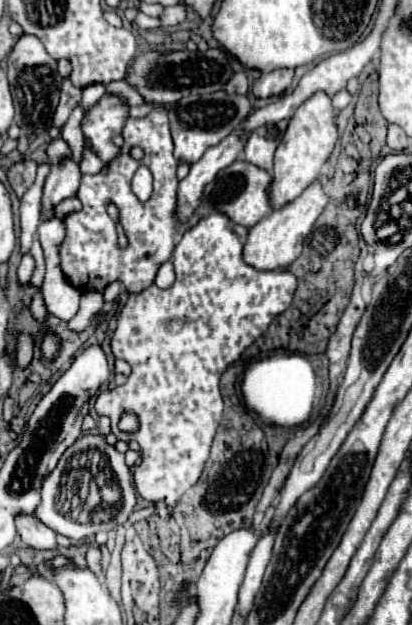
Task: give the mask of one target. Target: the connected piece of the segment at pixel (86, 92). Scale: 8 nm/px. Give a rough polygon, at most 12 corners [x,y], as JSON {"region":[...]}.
{"region":[[92,84],[82,91],[84,111],[88,111],[105,93],[103,84]]}

